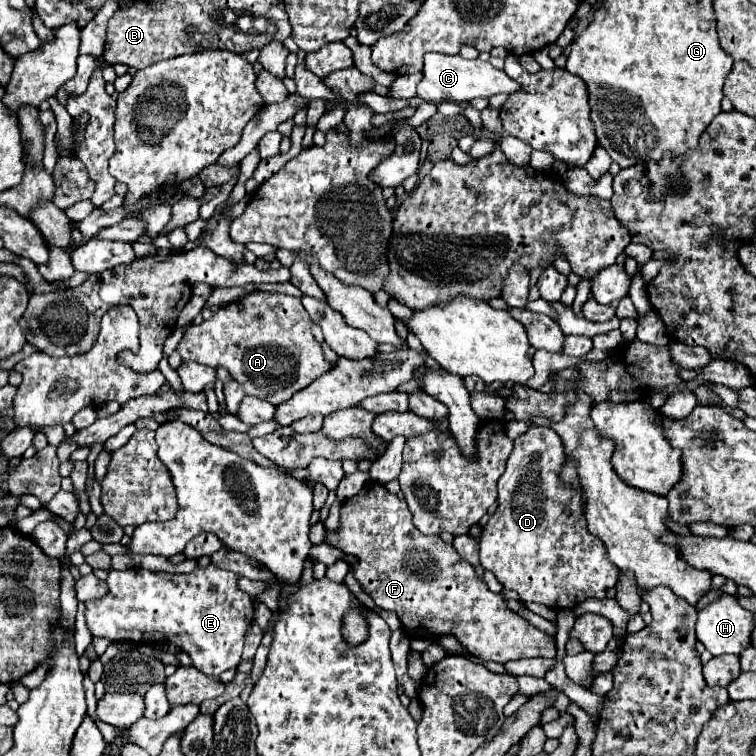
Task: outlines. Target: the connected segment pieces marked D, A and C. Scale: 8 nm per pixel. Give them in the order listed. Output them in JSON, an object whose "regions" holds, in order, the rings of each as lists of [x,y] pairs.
{"regions":[[[[529,426],[513,444],[515,448],[507,460],[507,468],[499,478],[499,506],[483,526],[483,536],[479,540],[481,566],[491,570],[503,588],[517,590],[523,602],[539,602],[553,610],[575,608],[587,598],[605,598],[607,590],[617,584],[619,568],[609,562],[605,544],[589,534],[587,522],[579,520],[583,516],[581,496],[557,478],[565,462],[565,448],[559,434],[549,426]]],[[[255,290],[245,298],[219,308],[209,320],[191,324],[185,330],[177,352],[183,362],[227,368],[243,386],[245,394],[279,406],[333,366],[325,360],[321,344],[311,334],[311,326],[313,320],[299,298]]],[[[425,54],[425,66],[423,66],[423,80],[417,86],[417,96],[421,96],[427,102],[469,102],[473,98],[491,98],[495,94],[513,94],[521,90],[521,84],[505,74],[505,70],[497,70],[491,66],[491,62],[477,60],[463,60],[457,56],[447,54]]]]}

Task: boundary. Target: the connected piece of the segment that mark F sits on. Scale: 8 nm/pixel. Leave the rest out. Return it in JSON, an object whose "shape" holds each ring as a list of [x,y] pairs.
{"shape":[[[367,482],[363,492],[355,494],[341,506],[341,528],[337,534],[327,534],[325,542],[341,548],[345,554],[359,558],[353,566],[355,578],[373,598],[375,606],[383,610],[395,610],[401,624],[413,638],[437,638],[453,634],[473,656],[481,660],[507,662],[519,658],[555,658],[555,636],[531,626],[527,620],[517,616],[505,600],[493,594],[483,580],[475,574],[475,568],[465,562],[451,544],[445,544],[437,536],[421,534],[411,520],[407,502],[401,502],[397,494],[391,494],[379,482]]]}

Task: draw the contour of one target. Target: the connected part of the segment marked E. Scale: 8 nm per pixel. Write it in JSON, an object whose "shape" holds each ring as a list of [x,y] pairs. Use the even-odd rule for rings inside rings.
{"shape":[[[213,562],[205,568],[195,568],[189,574],[167,574],[167,572],[151,572],[145,568],[127,568],[127,570],[111,570],[107,578],[109,594],[101,600],[87,602],[85,620],[93,636],[105,636],[111,642],[125,640],[125,642],[171,642],[177,648],[185,650],[197,670],[207,676],[219,676],[229,668],[237,668],[241,662],[245,632],[253,622],[253,608],[255,602],[249,598],[247,592],[239,588],[237,574],[229,570],[221,570],[213,566]]]}

